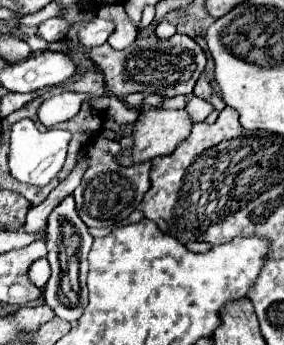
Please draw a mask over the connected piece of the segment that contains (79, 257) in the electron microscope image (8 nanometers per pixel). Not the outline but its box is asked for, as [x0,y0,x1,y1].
[43,196,91,322]

